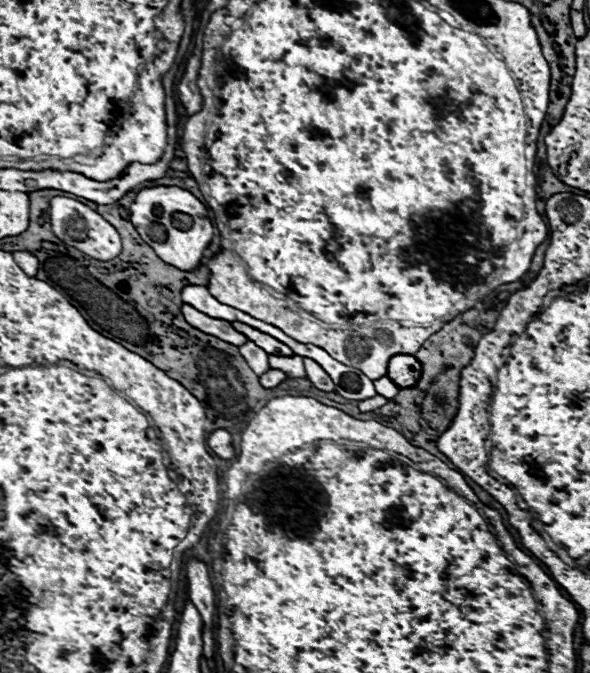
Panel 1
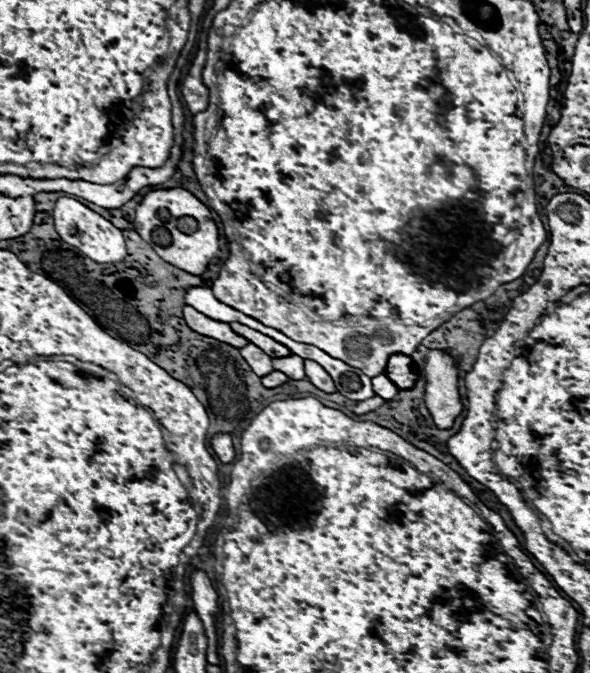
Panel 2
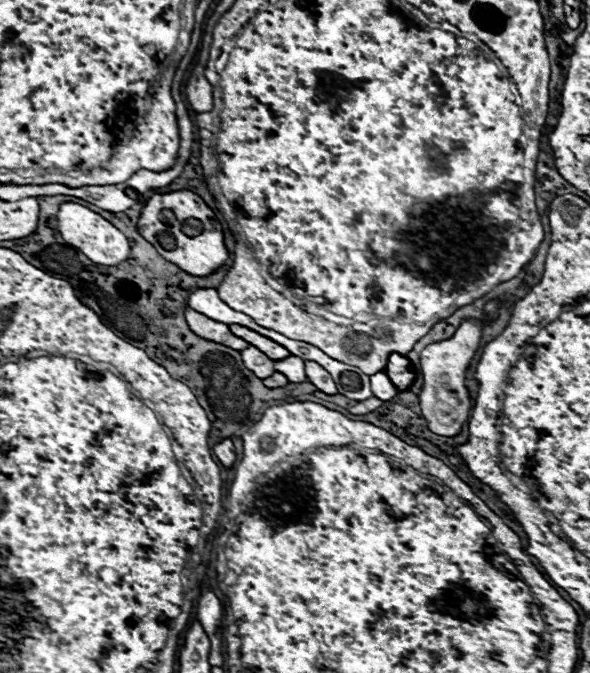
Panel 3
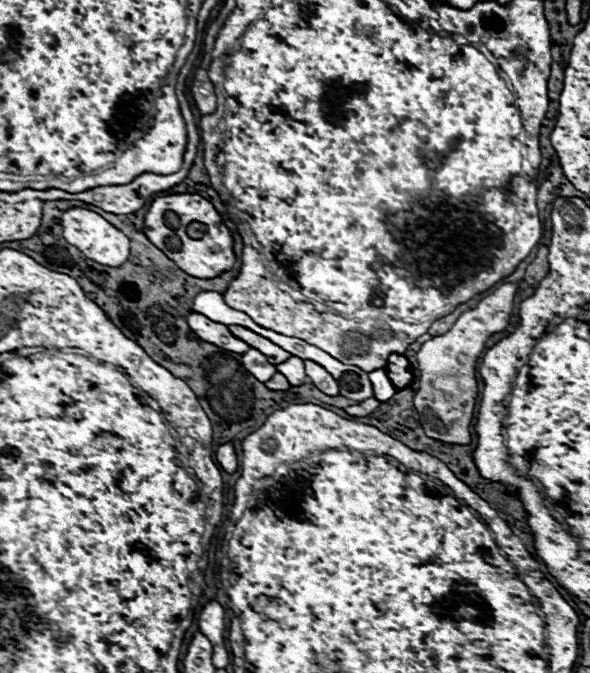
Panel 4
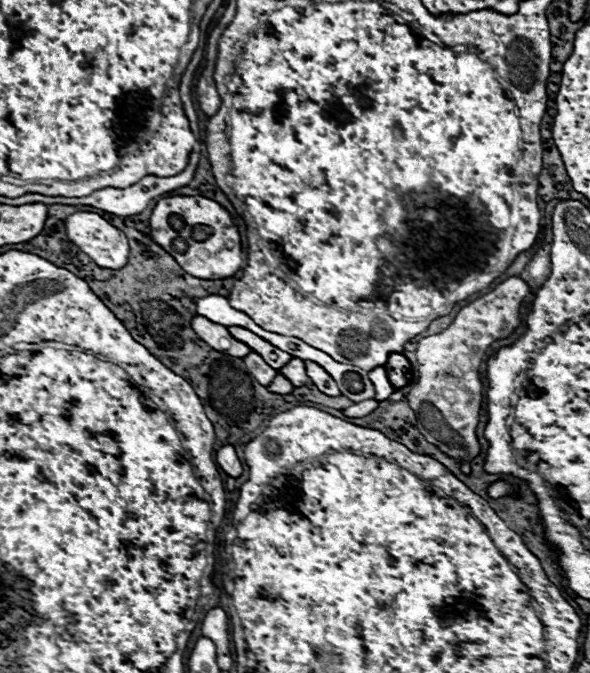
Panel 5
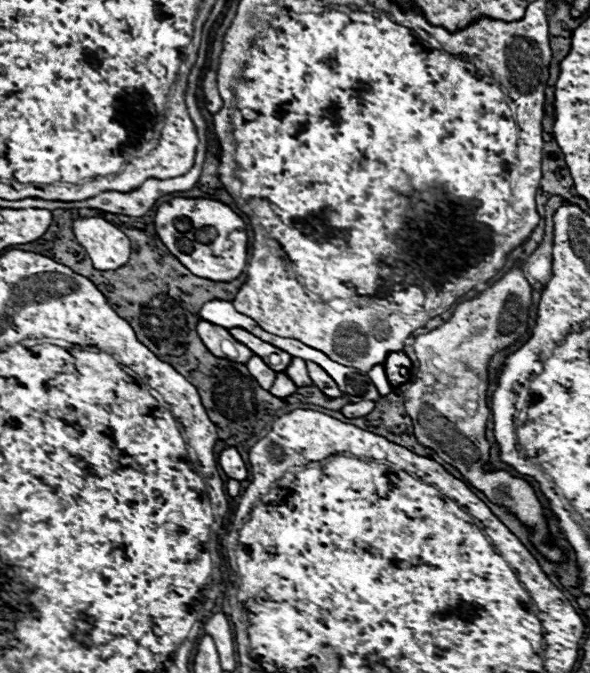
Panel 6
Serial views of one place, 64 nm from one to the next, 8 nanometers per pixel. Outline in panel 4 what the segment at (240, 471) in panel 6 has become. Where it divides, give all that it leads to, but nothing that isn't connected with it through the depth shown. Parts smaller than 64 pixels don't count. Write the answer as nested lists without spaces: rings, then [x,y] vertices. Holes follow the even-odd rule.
[[[226,442],[226,444],[220,444],[216,448],[216,460],[218,464],[226,470],[226,472],[236,472],[238,468],[238,458],[236,458],[236,452],[234,452],[234,446],[232,442]]]

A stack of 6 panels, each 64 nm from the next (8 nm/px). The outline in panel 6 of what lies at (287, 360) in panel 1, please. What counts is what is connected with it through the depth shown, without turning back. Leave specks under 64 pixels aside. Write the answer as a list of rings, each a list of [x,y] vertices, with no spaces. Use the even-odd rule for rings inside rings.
[[[292,358],[290,366],[284,370],[284,374],[296,384],[296,386],[312,386],[312,380],[306,370],[306,362],[302,358]]]

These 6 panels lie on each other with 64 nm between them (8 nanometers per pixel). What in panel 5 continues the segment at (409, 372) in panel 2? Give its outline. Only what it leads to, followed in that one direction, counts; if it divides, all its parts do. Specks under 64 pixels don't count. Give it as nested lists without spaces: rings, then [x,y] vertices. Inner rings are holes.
[[[390,354],[388,362],[386,362],[386,370],[388,370],[388,378],[390,378],[392,386],[402,388],[410,382],[408,378],[410,378],[412,366],[404,354]]]

